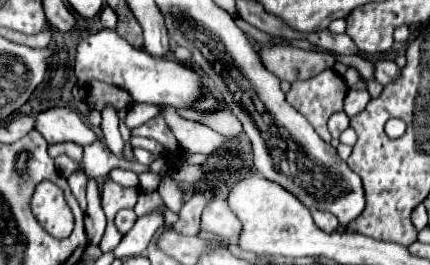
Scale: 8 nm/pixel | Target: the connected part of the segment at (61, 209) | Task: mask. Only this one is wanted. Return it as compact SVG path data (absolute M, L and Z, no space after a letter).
M43 181L37 185L31 201L31 209L41 223L41 227L55 239L65 239L73 231L73 213L63 197L63 191L51 183Z

